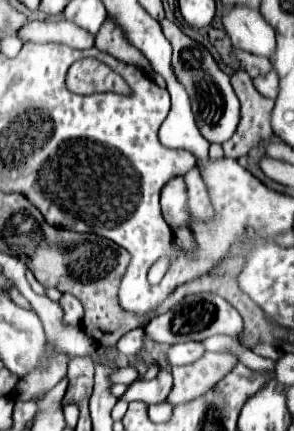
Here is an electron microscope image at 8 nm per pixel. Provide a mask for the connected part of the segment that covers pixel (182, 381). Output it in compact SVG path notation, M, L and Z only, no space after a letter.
M207 352L201 360L193 364L173 368L175 384L169 394L169 402L177 406L195 400L197 396L203 396L205 392L209 392L209 388L213 388L213 384L217 384L217 380L223 380L235 364L237 360L231 354Z

